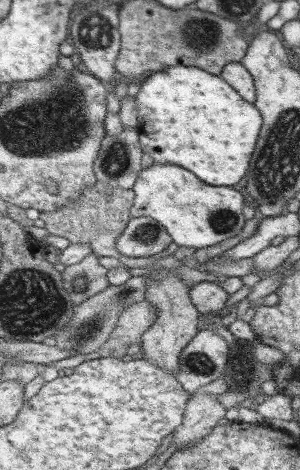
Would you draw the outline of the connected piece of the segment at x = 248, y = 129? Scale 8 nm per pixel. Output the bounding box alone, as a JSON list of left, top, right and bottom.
[136,65,260,186]

